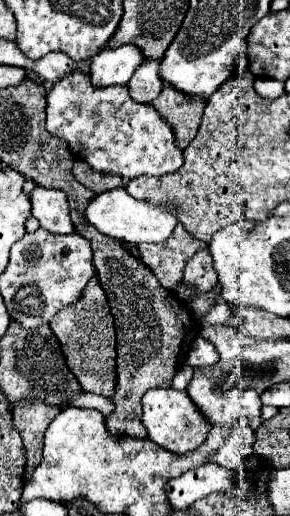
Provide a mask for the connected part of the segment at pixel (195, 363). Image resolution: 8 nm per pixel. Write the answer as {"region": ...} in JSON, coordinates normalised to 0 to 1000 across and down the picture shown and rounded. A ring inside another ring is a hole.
{"region":[[[676,655],[662,663],[655,682],[641,686],[641,705],[655,705],[662,713],[697,713],[697,709],[731,709],[745,702],[752,702],[745,674],[710,655]]]}

